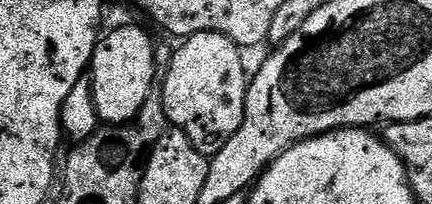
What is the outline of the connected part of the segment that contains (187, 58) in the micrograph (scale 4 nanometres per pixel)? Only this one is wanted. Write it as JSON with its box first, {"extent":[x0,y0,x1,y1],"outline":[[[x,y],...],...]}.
{"extent":[163,31,249,156],"outline":[[[206,31],[188,35],[175,51],[163,84],[163,104],[168,124],[185,133],[202,155],[213,156],[241,129],[245,117],[245,101],[249,86],[249,71],[243,68],[244,52],[229,37]]]}

